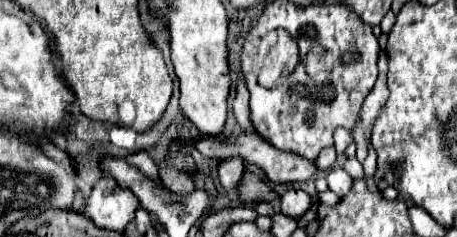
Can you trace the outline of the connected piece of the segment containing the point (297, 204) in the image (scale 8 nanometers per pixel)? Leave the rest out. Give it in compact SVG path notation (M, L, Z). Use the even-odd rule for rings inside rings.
M287 191L281 197L281 213L287 217L301 217L311 207L311 197L305 191Z

